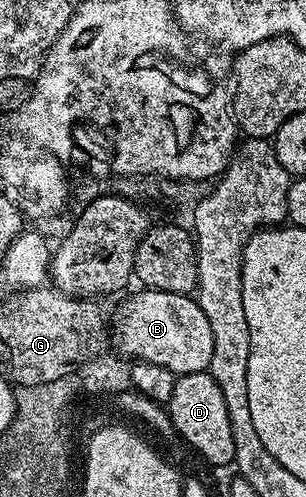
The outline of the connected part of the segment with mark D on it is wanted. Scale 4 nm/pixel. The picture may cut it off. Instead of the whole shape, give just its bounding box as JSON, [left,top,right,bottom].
[167,373,235,465]

